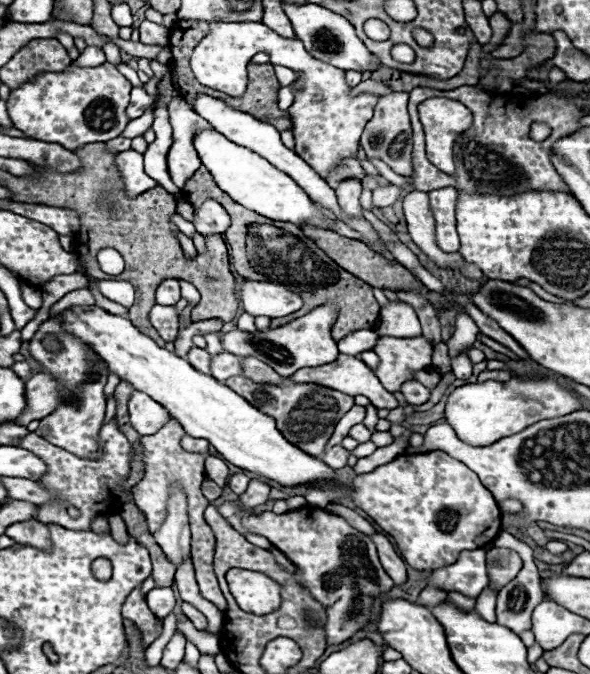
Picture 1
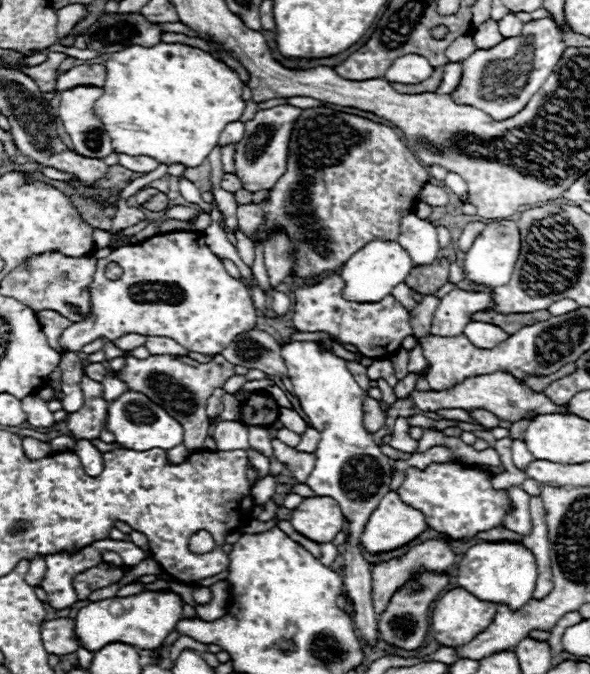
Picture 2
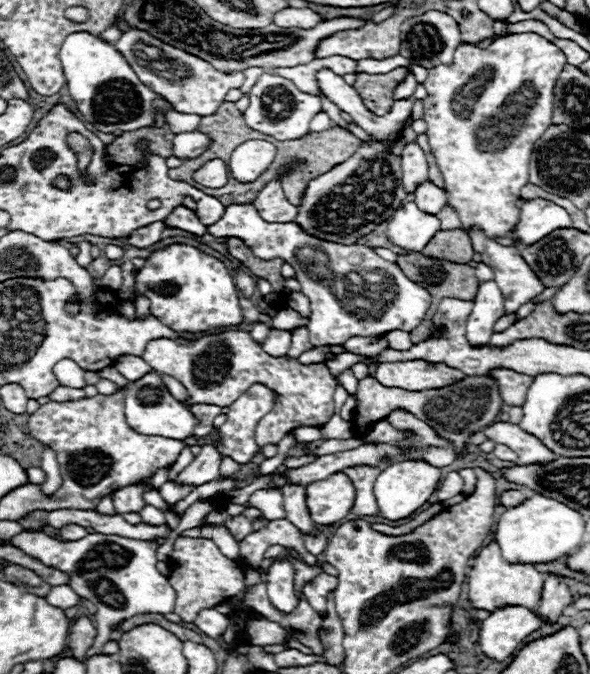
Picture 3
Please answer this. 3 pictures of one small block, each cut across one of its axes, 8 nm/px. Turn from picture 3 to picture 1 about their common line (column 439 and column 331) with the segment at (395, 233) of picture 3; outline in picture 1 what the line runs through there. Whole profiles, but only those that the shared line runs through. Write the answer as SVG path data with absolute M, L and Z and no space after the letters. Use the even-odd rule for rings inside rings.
M200 130L196 134L194 148L196 148L202 164L212 172L216 184L226 194L230 194L238 204L242 204L250 210L256 210L258 214L272 218L272 220L292 222L296 226L308 224L308 226L320 226L322 230L332 230L330 218L326 218L322 214L322 210L318 206L314 206L314 202L310 202L308 194L304 190L300 190L300 186L296 186L296 182L288 174L276 170L268 160L254 154L252 150L234 144L228 138L224 138L222 134L212 132L212 130Z

